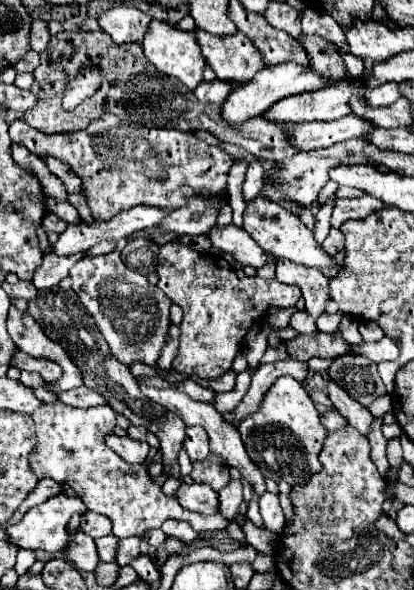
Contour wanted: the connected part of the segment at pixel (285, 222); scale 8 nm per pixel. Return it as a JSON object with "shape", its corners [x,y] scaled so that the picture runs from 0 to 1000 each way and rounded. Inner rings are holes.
{"shape":[[[623,329],[609,346],[594,353],[589,359],[589,390],[609,400],[609,407],[638,424],[662,431],[667,437],[691,437],[700,444],[729,447],[729,451],[749,451],[749,454],[773,454],[773,458],[792,458],[792,454],[826,454],[826,447],[812,444],[807,434],[797,434],[763,407],[754,390],[744,390],[729,373],[720,366],[710,366],[705,359],[686,356],[671,342]]]}

